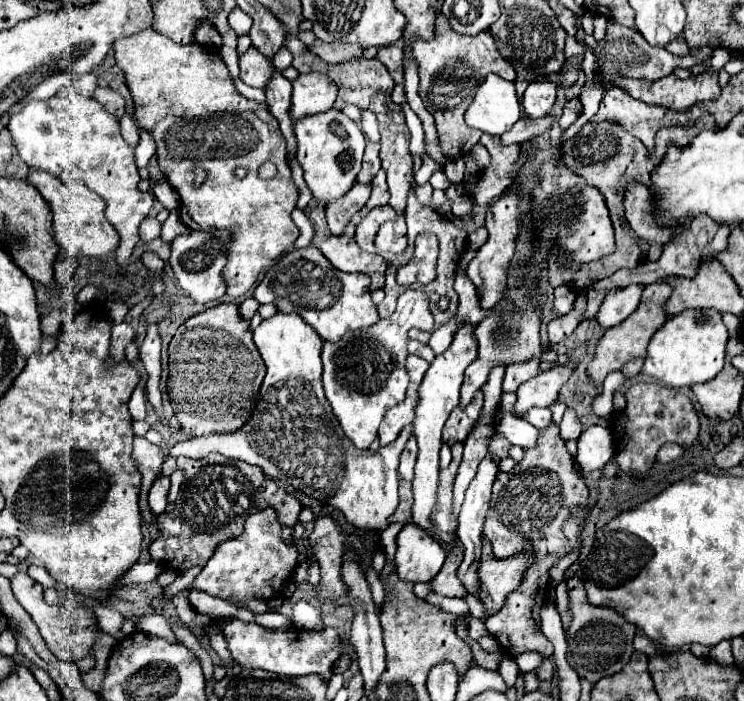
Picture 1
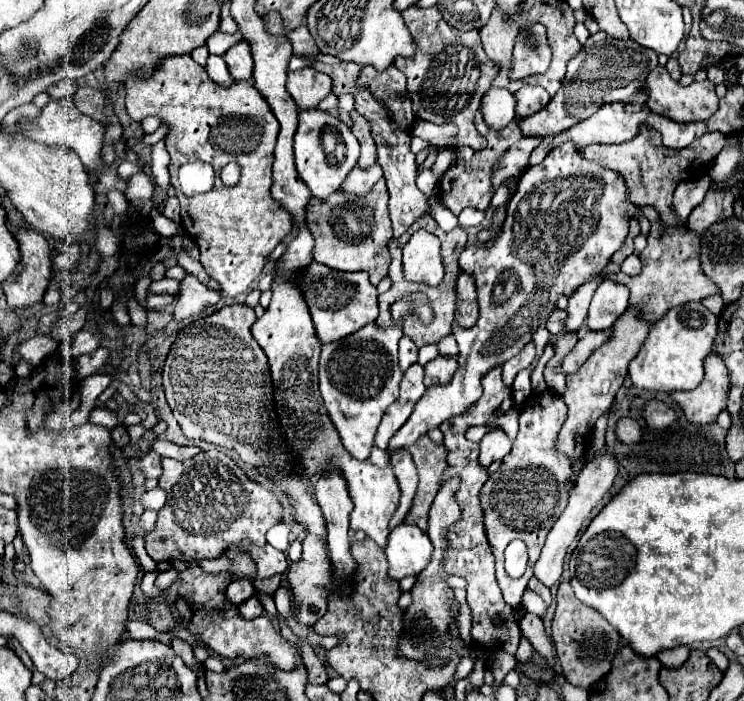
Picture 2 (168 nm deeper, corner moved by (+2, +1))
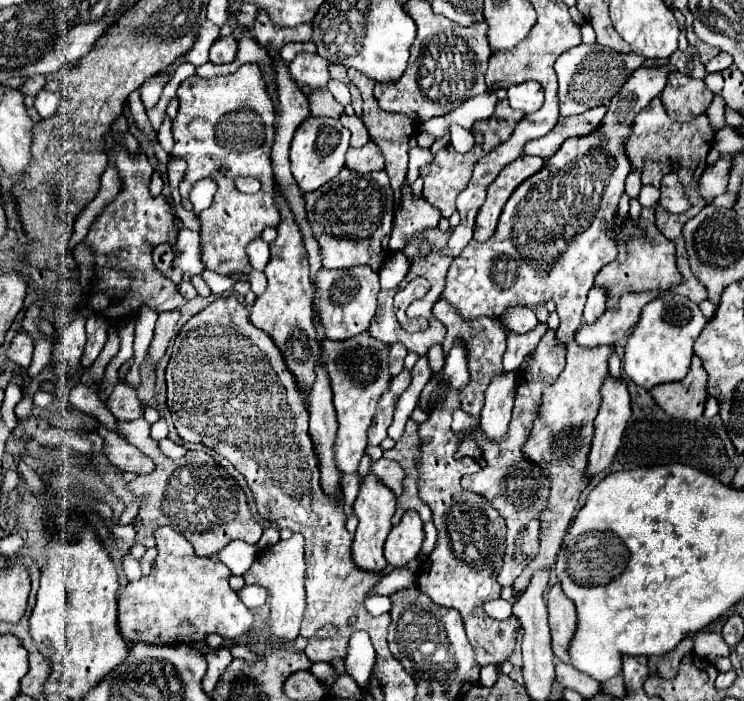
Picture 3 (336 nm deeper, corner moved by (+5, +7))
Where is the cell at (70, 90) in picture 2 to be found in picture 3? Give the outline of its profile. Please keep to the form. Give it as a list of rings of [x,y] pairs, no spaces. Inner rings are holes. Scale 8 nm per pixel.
[[[35,75],[35,77],[29,77],[23,85],[21,85],[21,93],[23,95],[37,95],[39,89],[45,87],[45,77],[43,75]]]

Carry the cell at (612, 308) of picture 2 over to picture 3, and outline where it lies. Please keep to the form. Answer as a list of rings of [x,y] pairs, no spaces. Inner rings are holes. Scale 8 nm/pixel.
[[[593,287],[589,291],[589,297],[587,297],[587,303],[585,303],[585,311],[583,311],[583,317],[585,317],[585,323],[595,323],[605,311],[605,291],[601,291],[599,287]]]

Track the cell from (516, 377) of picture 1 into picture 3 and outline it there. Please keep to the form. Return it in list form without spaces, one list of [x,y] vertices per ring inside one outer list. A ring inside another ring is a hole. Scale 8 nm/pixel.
[[[539,323],[529,333],[523,333],[523,335],[509,333],[507,335],[507,351],[503,355],[503,367],[505,367],[505,371],[517,371],[521,367],[525,355],[529,355],[537,347],[537,343],[539,343],[539,339],[543,337],[545,331],[547,331],[547,325]]]

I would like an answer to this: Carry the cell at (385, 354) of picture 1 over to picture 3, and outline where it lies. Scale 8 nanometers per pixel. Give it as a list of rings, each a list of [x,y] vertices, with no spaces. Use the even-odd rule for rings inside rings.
[[[367,331],[347,339],[347,341],[329,341],[323,343],[323,363],[327,365],[331,387],[333,387],[333,403],[337,411],[337,439],[333,445],[335,463],[341,473],[357,473],[359,461],[367,447],[367,429],[377,411],[377,401],[383,391],[389,387],[391,375],[387,371],[389,345],[375,341]]]

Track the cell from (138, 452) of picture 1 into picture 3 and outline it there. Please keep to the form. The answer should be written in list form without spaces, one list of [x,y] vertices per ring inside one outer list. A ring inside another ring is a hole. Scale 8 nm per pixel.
[[[119,383],[113,393],[109,395],[107,399],[107,407],[111,409],[111,413],[121,419],[121,421],[131,421],[131,419],[139,419],[143,417],[143,407],[141,407],[141,401],[137,399],[135,391],[125,385],[125,383]]]

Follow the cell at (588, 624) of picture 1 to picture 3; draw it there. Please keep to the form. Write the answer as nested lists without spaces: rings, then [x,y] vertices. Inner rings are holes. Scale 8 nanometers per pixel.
[[[553,585],[547,593],[547,609],[549,609],[549,627],[551,627],[551,647],[553,655],[557,655],[563,663],[569,663],[569,641],[577,627],[577,611],[575,603],[565,597],[561,585]]]

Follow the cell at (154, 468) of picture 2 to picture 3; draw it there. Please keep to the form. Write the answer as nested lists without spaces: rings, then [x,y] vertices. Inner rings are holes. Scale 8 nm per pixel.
[[[99,427],[97,433],[103,437],[103,453],[107,455],[111,465],[123,471],[133,471],[137,475],[147,475],[153,471],[155,463],[137,447],[125,443],[125,439],[121,439],[115,431]]]

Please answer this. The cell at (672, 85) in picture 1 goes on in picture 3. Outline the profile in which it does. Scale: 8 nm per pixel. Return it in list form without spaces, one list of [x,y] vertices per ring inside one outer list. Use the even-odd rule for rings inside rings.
[[[675,71],[669,73],[661,99],[671,121],[689,123],[707,111],[713,101],[713,93],[701,79],[693,79]]]

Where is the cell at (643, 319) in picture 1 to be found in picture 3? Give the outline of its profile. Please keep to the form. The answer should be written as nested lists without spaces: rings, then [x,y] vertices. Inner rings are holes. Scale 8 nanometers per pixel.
[[[577,341],[567,343],[567,365],[561,371],[559,379],[549,385],[541,395],[541,407],[539,417],[533,423],[531,435],[525,441],[523,455],[541,467],[543,475],[551,481],[551,493],[547,509],[541,513],[541,533],[539,533],[539,555],[537,559],[523,571],[521,577],[513,583],[513,597],[519,599],[519,595],[525,593],[525,587],[529,585],[529,579],[535,575],[535,571],[551,569],[561,545],[561,539],[569,527],[569,521],[577,509],[581,491],[589,485],[589,449],[593,439],[593,421],[599,411],[601,395],[599,389],[603,385],[603,379],[607,377],[607,357],[613,349],[606,345],[585,349],[577,345]]]

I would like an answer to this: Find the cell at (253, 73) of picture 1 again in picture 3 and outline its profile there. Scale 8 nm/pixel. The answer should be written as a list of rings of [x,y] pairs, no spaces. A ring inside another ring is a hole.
[[[229,35],[229,37],[219,37],[213,43],[209,59],[211,59],[211,63],[223,65],[223,63],[231,63],[235,59],[235,55],[237,55],[237,39],[233,35]]]

